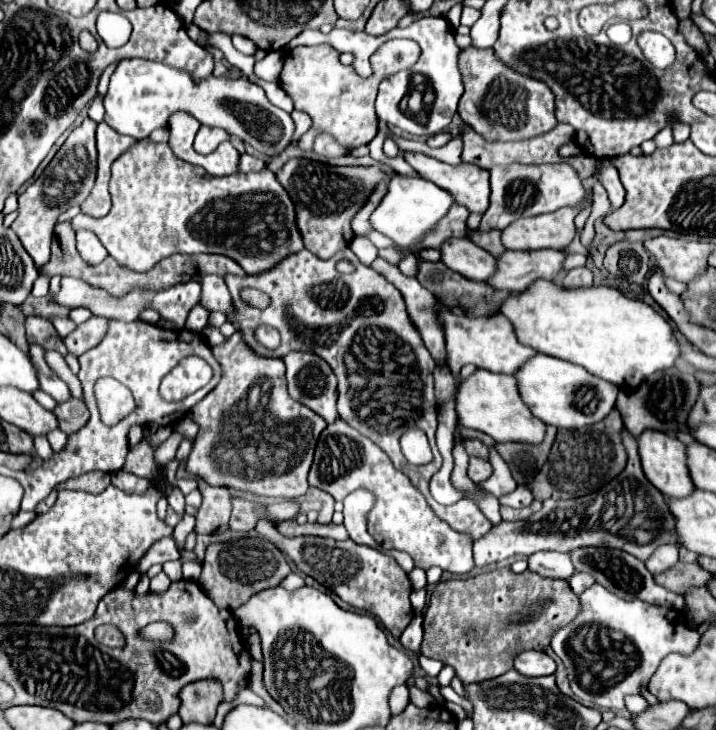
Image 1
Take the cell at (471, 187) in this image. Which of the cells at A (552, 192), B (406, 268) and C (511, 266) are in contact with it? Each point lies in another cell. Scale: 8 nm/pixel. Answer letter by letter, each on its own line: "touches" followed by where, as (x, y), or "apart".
A: touches (489, 192)
B: apart
C: apart

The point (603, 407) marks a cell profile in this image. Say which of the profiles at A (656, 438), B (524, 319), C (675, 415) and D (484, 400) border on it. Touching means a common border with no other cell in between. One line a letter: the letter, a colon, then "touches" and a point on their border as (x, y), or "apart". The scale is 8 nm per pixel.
A: apart
B: touches (580, 366)
C: touches (616, 399)
D: touches (526, 404)

